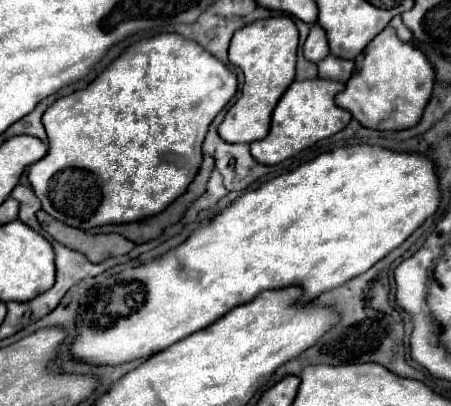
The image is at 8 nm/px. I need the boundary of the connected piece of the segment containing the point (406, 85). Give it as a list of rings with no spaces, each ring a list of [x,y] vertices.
[[[384,28],[362,52],[362,60],[354,74],[350,76],[350,82],[346,82],[346,88],[336,94],[336,104],[346,108],[362,126],[366,128],[376,128],[376,130],[402,130],[418,124],[422,110],[426,102],[430,100],[434,86],[434,68],[428,62],[428,58],[414,46],[402,42],[396,36],[394,28]]]

